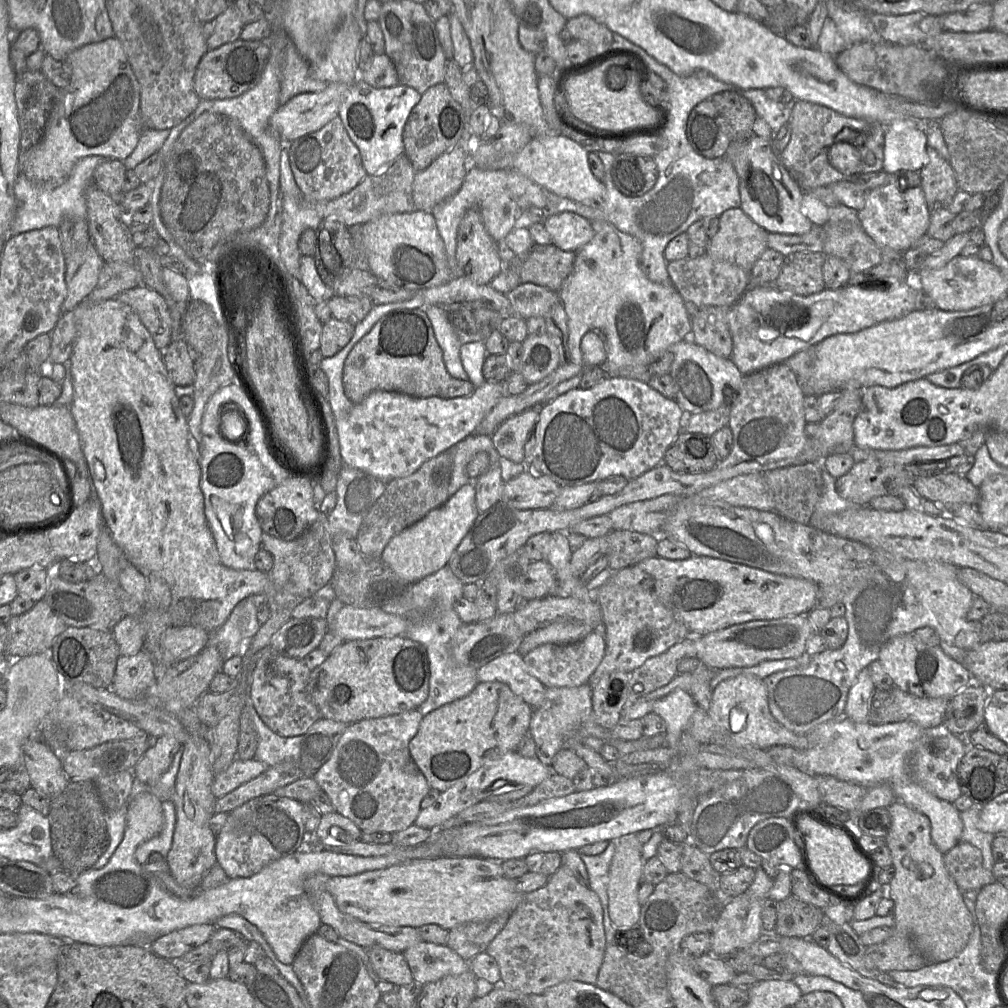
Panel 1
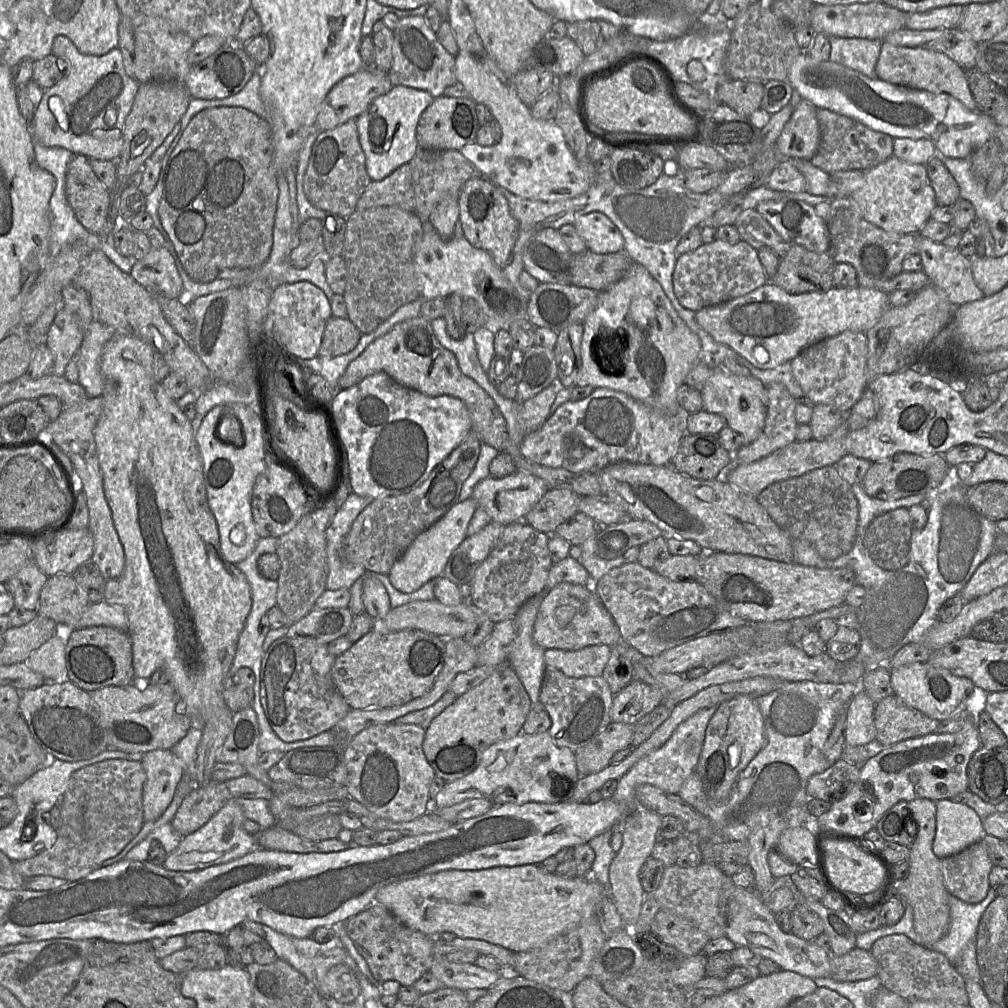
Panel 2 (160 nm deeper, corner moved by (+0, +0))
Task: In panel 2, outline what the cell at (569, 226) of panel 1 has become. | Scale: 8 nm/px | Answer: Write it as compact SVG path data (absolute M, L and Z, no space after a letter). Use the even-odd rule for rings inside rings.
M590 212L573 223L587 250L608 254L624 251L624 238L618 227L601 212Z

